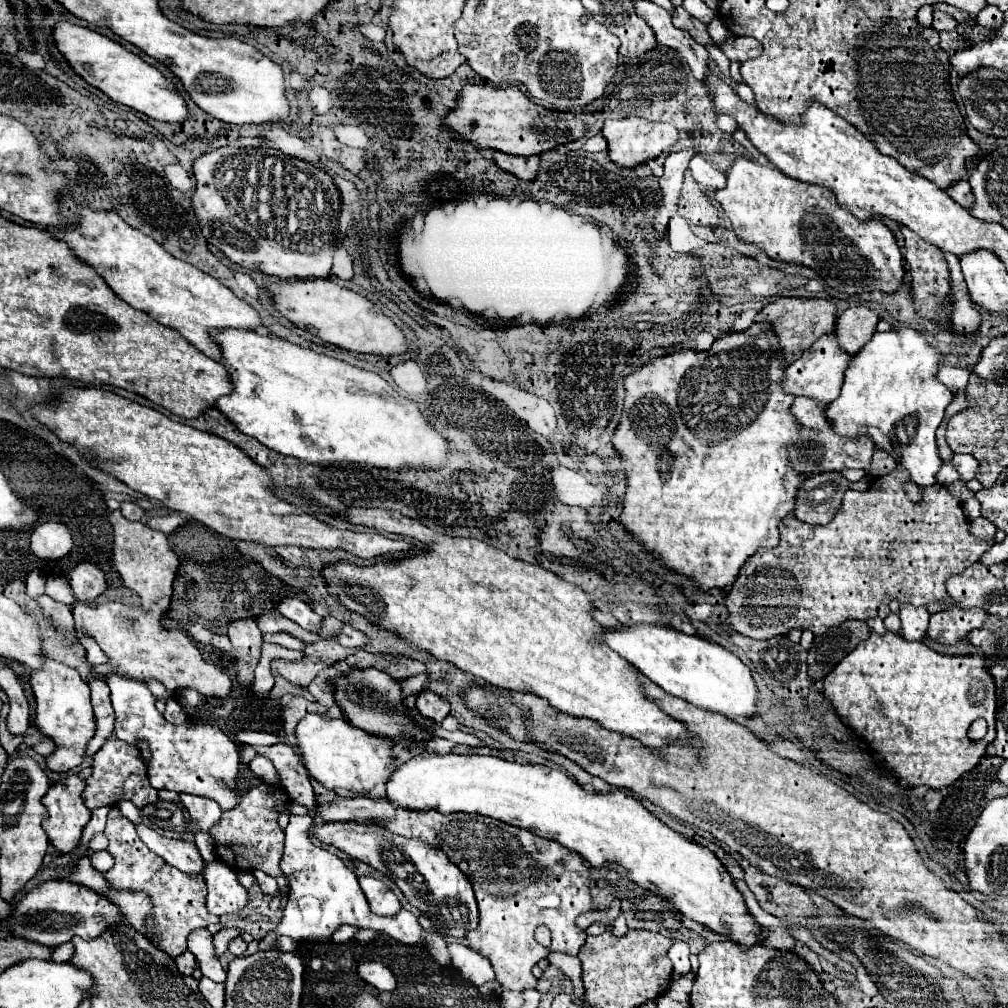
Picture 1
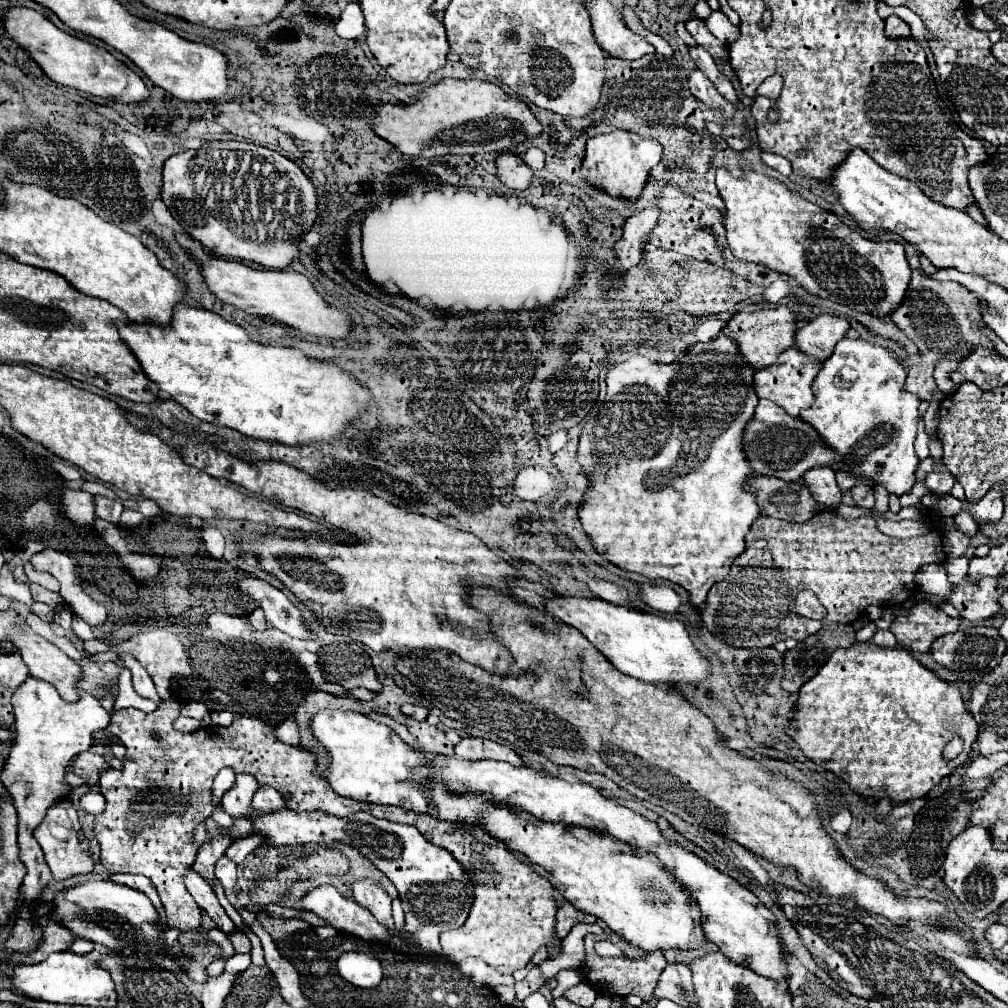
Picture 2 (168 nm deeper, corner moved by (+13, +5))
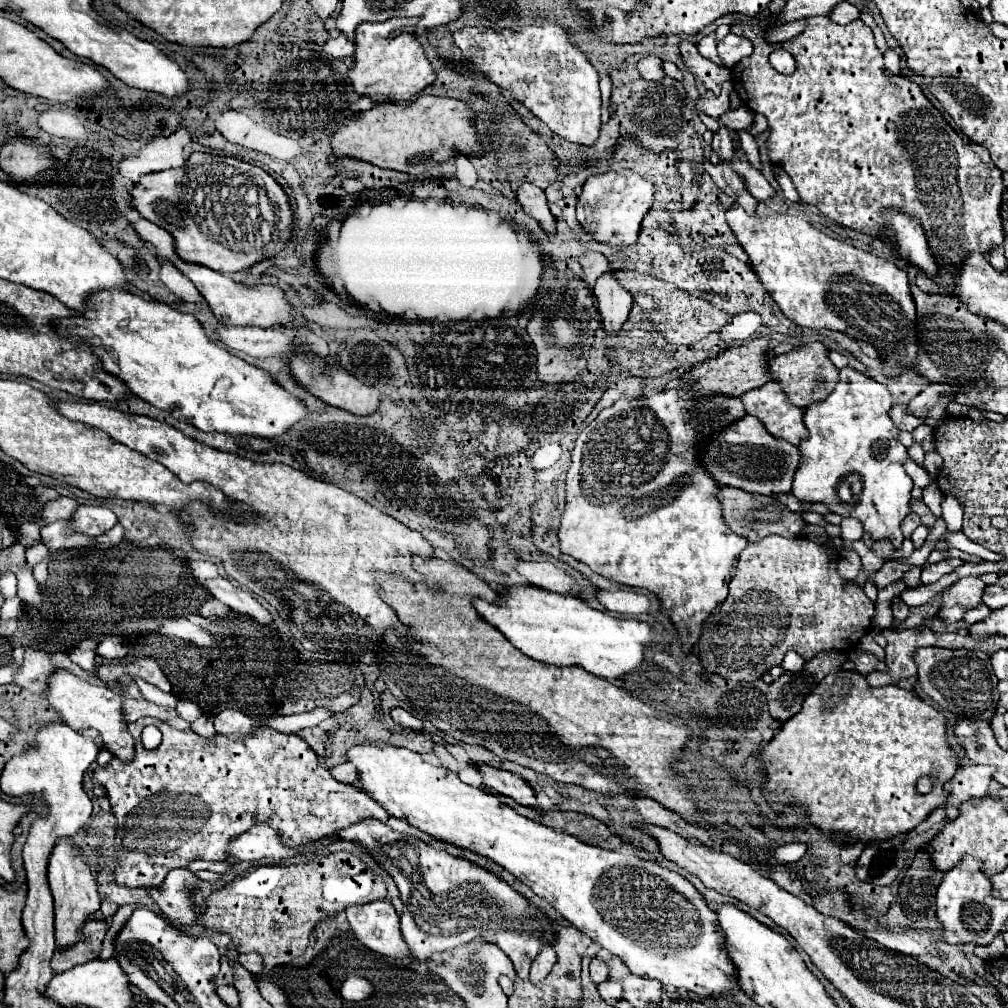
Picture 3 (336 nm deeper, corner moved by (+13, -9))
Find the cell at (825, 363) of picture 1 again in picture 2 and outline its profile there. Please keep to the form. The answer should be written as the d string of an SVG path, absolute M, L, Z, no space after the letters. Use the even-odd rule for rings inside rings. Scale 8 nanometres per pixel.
M793 346L793 348L785 350L785 352L781 352L773 366L755 372L755 392L757 392L759 398L767 398L767 400L779 404L781 408L787 410L787 414L797 418L801 410L805 410L805 408L809 408L813 404L815 396L813 396L811 386L813 386L813 380L819 374L821 366L823 364L817 358L813 358L813 356L801 352L799 348Z

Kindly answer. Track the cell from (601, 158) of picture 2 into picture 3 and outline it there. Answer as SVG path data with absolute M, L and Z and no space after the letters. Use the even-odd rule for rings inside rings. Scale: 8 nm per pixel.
M621 170L591 176L583 184L583 192L577 200L577 222L585 234L591 234L593 240L603 242L611 248L627 248L637 242L643 216L653 204L653 184L641 178L637 172Z

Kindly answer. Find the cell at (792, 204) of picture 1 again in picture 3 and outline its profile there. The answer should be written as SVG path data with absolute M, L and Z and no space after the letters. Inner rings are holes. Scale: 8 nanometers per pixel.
M731 206L727 210L727 222L747 252L759 282L767 288L773 300L779 304L781 312L807 328L829 328L855 338L857 342L869 342L883 358L883 374L887 378L901 376L903 370L915 372L917 364L917 336L915 336L915 302L909 290L909 280L905 270L897 268L871 252L857 250L841 240L835 240L799 216L791 214L771 214L771 216L749 216L741 206Z

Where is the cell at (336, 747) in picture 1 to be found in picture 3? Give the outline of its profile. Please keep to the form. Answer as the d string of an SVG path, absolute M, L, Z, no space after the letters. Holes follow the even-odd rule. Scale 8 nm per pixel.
M365 744L351 748L347 752L347 760L359 768L367 794L379 802L389 812L389 816L407 820L411 826L431 834L433 838L445 840L465 850L473 850L497 862L519 882L527 884L537 896L549 900L549 904L577 930L587 934L593 942L601 944L611 954L619 956L633 974L659 980L663 986L675 986L693 992L701 1000L729 996L739 988L737 972L733 972L733 962L729 960L729 954L723 946L725 936L721 936L717 928L717 914L709 908L701 892L681 874L667 870L657 862L647 862L637 856L583 844L575 836L533 822L517 814L513 808L501 804L497 796L461 782L455 772L433 766L407 748Z

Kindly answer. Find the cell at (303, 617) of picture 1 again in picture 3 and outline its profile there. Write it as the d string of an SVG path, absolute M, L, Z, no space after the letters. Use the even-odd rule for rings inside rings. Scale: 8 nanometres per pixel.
M221 576L213 578L213 580L205 580L203 586L225 606L233 608L235 612L247 614L251 618L255 618L259 624L263 626L271 626L271 614L245 590L241 590L237 584L233 584L231 580L225 580Z

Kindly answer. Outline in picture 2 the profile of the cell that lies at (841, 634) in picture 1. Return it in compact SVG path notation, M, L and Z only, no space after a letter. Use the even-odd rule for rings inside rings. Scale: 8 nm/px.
M827 624L817 634L801 640L795 650L785 652L785 678L781 686L795 694L799 688L811 680L829 656L837 648L851 646L855 642L855 630L851 624Z

